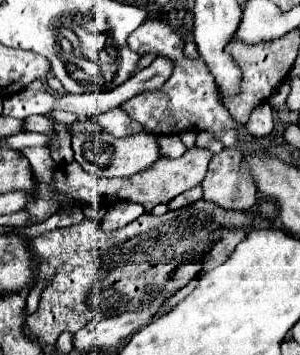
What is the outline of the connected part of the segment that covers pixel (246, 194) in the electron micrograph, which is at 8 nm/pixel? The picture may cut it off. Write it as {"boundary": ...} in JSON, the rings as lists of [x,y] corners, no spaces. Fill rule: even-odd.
{"boundary":[[[236,147],[222,149],[210,159],[208,173],[202,181],[204,199],[224,209],[250,211],[258,205],[258,195],[250,177],[238,177],[242,153]]]}

